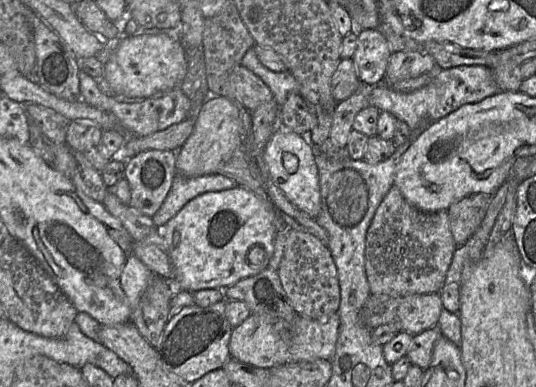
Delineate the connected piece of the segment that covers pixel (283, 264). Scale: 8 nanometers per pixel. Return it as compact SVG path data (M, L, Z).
M289 229L277 274L282 288L298 315L326 320L338 311L340 286L337 267L327 245L314 235Z

